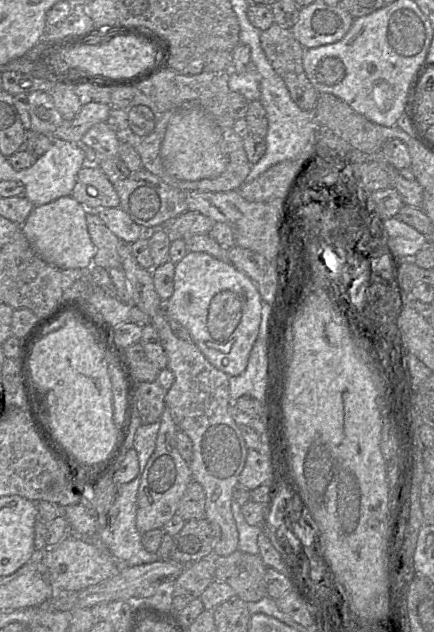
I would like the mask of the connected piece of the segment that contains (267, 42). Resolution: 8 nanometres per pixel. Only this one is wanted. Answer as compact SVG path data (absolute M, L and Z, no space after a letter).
M273 23L267 30L261 32L260 41L269 63L285 82L292 100L300 109L313 111L319 93L309 81L303 68L303 57L306 49L294 37L291 29Z

